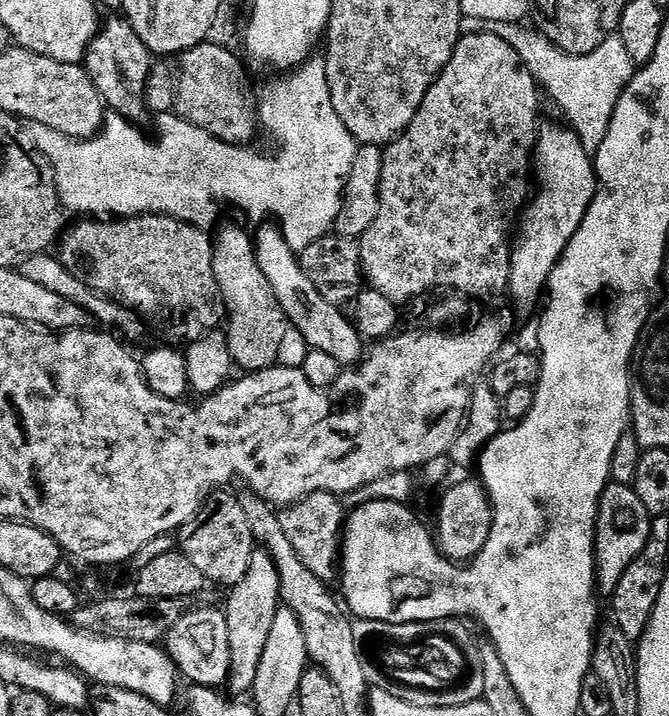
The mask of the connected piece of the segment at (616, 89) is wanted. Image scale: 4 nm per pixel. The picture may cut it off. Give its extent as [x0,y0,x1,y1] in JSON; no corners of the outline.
[490,24,634,137]

